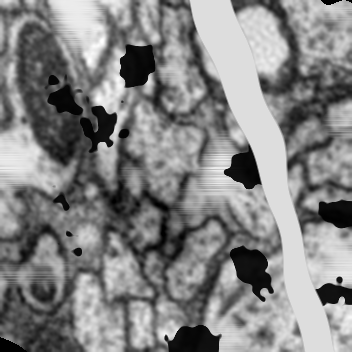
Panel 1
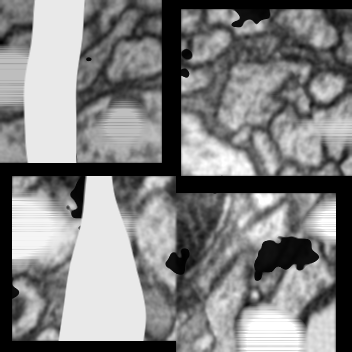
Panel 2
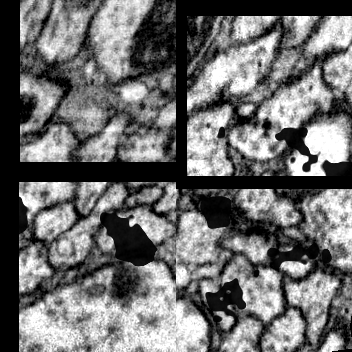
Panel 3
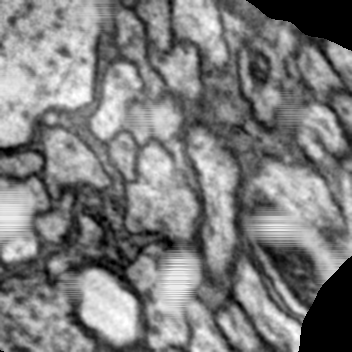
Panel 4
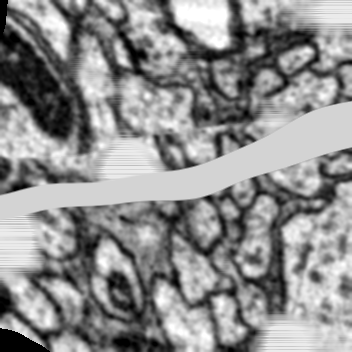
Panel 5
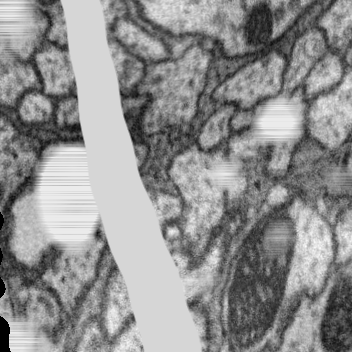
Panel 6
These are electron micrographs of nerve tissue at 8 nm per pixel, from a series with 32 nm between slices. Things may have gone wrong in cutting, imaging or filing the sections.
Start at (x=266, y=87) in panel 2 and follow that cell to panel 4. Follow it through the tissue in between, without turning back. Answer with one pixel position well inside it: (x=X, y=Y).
(x=68, y=161)

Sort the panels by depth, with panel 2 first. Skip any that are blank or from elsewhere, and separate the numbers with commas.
2, 6, 3, 1, 5, 4

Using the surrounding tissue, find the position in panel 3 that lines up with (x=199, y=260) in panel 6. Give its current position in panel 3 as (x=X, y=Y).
(x=230, y=76)

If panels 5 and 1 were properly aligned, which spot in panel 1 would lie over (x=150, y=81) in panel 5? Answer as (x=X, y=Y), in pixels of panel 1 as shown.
(x=167, y=118)

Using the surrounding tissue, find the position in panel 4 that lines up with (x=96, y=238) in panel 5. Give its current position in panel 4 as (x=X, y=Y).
(x=275, y=115)

